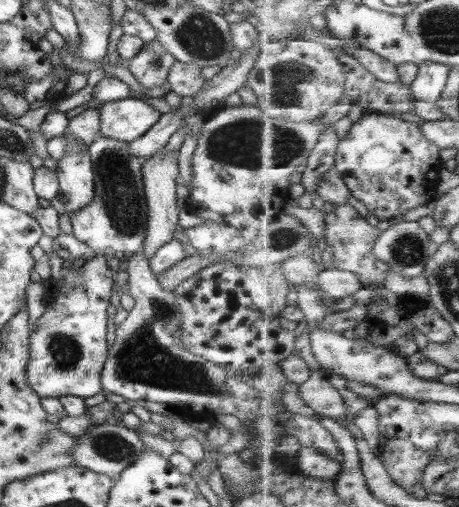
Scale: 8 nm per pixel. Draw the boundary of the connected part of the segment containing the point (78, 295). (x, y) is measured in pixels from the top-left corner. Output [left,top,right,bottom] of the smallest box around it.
[26,255,112,399]

